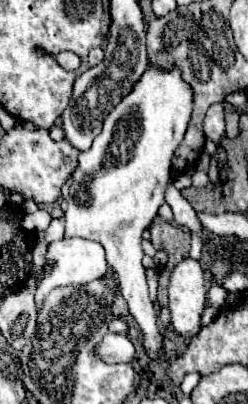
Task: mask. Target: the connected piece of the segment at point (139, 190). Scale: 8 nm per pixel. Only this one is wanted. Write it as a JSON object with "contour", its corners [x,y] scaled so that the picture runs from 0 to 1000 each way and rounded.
{"contour":[[[597,156],[540,220],[427,290],[419,319],[371,364],[323,379],[274,483],[258,582],[371,592],[419,611],[427,646],[476,686],[484,725],[573,819],[581,859],[613,889],[645,884],[661,834],[597,735],[589,666],[573,656],[573,577],[637,532],[645,507],[661,507],[661,478],[702,448],[685,428],[694,389],[742,344],[774,265],[782,225],[734,196],[726,166]]]}

